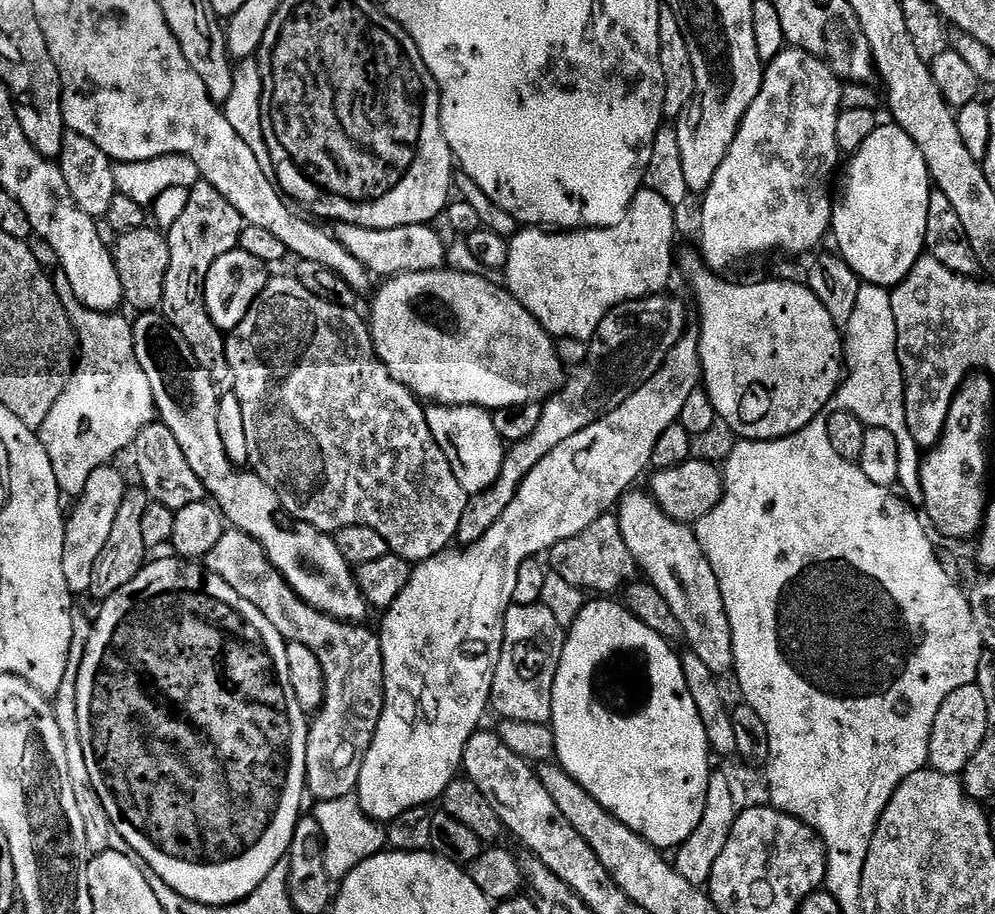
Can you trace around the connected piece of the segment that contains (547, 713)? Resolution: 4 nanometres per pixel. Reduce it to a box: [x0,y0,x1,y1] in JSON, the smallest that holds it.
[491,604,566,724]

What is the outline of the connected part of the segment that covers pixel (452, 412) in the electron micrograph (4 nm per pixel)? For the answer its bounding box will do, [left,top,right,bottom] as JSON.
[426,406,506,496]

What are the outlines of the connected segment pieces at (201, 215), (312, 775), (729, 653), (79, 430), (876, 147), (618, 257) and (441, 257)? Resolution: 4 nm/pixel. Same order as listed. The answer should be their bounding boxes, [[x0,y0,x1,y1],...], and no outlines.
[[162,182,246,382],[206,527,384,801],[618,490,734,678],[38,271,157,498],[830,122,934,290],[502,190,677,341],[330,223,446,278]]

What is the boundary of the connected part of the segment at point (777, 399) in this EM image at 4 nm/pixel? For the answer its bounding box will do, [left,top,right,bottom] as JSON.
[678,251,844,440]

